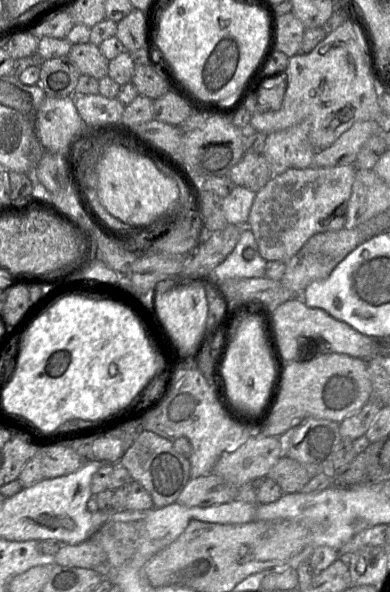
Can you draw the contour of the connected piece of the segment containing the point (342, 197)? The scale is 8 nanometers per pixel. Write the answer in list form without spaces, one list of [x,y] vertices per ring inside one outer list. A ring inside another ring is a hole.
[[[355,165],[310,166],[273,175],[256,192],[246,221],[246,227],[252,231],[262,258],[287,262],[311,236],[343,229],[356,170]]]

